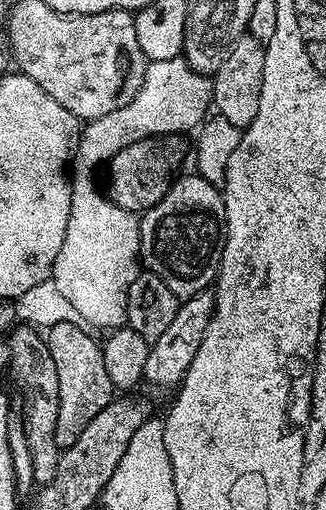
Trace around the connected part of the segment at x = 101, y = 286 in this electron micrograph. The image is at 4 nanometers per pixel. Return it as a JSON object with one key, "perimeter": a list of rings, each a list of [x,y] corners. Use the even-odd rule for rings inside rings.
{"perimeter":[[[179,56],[172,60],[160,60],[159,62],[147,61],[146,71],[144,72],[144,80],[140,84],[140,88],[136,92],[136,96],[132,96],[132,100],[128,104],[124,104],[120,108],[116,108],[114,112],[108,112],[106,116],[99,118],[91,118],[81,127],[81,138],[79,140],[76,157],[72,162],[72,181],[71,181],[71,212],[68,216],[67,231],[64,234],[63,247],[60,248],[59,255],[56,256],[55,264],[53,267],[52,279],[60,292],[68,298],[69,303],[79,310],[80,314],[84,316],[91,327],[95,326],[110,326],[109,328],[118,328],[126,322],[126,301],[128,300],[128,292],[130,286],[136,280],[136,276],[140,273],[140,251],[142,245],[140,244],[140,232],[138,231],[139,219],[135,217],[131,211],[120,208],[114,201],[109,198],[105,193],[102,194],[98,191],[98,186],[94,183],[94,169],[98,165],[109,163],[111,158],[116,156],[118,150],[123,150],[125,146],[130,145],[131,142],[137,142],[140,138],[149,138],[151,136],[166,136],[171,132],[182,132],[178,130],[191,130],[197,131],[202,123],[208,117],[208,111],[212,106],[212,82],[207,75],[201,74],[193,70],[186,62],[185,57]]]}

